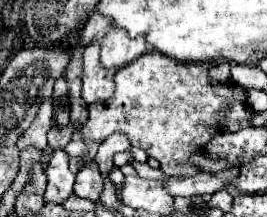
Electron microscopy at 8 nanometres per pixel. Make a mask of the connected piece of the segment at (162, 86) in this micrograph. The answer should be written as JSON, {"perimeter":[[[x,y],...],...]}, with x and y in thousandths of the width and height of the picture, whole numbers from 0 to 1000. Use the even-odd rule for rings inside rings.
{"perimeter":[[[547,244],[524,272],[479,290],[434,327],[434,419],[419,456],[375,475],[375,502],[337,502],[337,548],[300,599],[326,645],[266,645],[240,682],[258,714],[262,779],[288,802],[311,770],[296,747],[326,719],[326,747],[348,737],[363,677],[427,604],[457,604],[487,631],[487,659],[539,687],[562,724],[599,742],[599,779],[622,806],[704,806],[734,797],[734,770],[712,751],[712,714],[764,696],[764,659],[824,594],[891,604],[929,585],[936,502],[929,484],[891,475],[869,447],[861,392],[787,401],[772,290],[659,290],[599,244]],[[846,456],[869,465],[869,512],[846,502]],[[809,512],[846,512],[846,558],[816,567],[801,548]]]}

